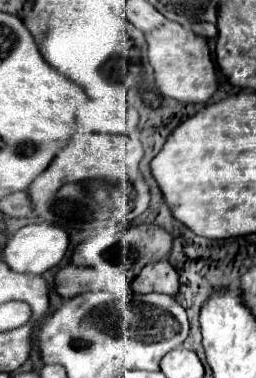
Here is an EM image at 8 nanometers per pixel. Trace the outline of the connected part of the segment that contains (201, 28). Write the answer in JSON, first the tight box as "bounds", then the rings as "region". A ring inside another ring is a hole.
{"bounds":[193,22,217,38],"region":[[[199,22],[193,24],[193,31],[203,37],[214,38],[217,35],[216,25],[208,22]]]}

